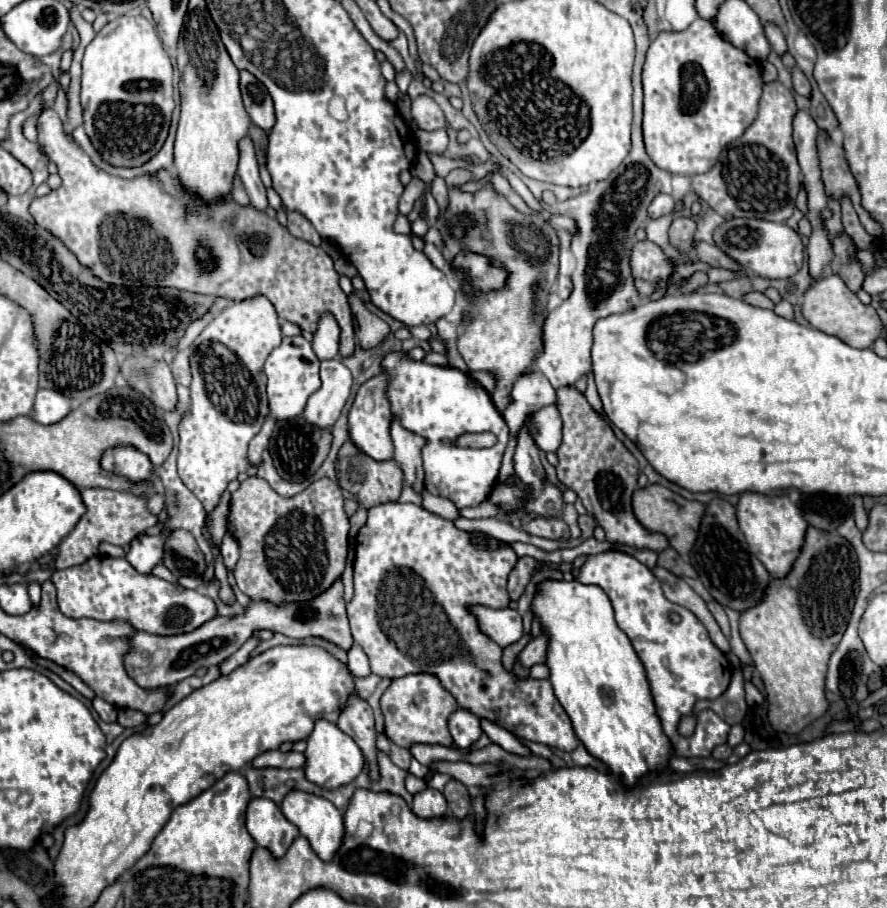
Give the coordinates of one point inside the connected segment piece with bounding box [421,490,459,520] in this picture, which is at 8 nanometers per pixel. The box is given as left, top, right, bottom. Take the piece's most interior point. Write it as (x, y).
(444, 507)

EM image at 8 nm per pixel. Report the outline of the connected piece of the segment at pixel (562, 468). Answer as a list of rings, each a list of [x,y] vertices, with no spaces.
[[[573,386],[557,390],[557,408],[563,418],[563,442],[557,450],[557,476],[567,488],[577,492],[587,512],[591,512],[599,526],[605,530],[607,542],[633,546],[637,550],[647,548],[653,552],[663,552],[665,548],[669,548],[665,534],[649,532],[633,514],[631,496],[635,492],[635,480],[639,476],[635,456],[615,438],[607,422],[591,410],[585,396]]]

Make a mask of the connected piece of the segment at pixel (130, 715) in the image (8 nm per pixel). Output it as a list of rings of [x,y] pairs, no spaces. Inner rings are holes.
[[[119,712],[119,718],[117,718],[117,724],[121,724],[123,728],[129,728],[129,726],[143,726],[147,720],[145,714],[141,712]]]

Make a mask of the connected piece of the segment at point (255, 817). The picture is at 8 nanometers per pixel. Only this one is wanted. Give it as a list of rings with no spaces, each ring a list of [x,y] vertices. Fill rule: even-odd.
[[[251,800],[247,806],[247,830],[257,846],[267,848],[273,858],[283,858],[293,840],[299,836],[293,826],[271,800]]]

